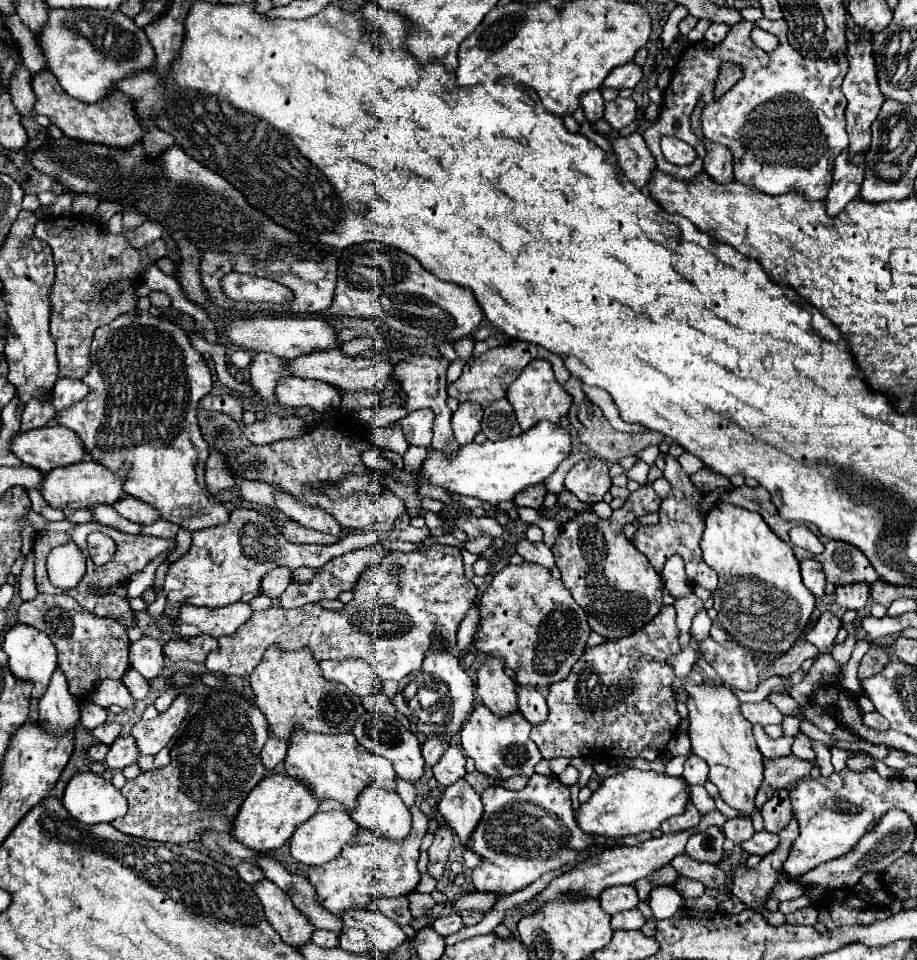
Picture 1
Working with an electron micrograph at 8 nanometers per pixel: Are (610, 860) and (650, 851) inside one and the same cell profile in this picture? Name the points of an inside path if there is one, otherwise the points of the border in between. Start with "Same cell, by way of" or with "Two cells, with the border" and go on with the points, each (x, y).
Same cell, by way of (630, 860)

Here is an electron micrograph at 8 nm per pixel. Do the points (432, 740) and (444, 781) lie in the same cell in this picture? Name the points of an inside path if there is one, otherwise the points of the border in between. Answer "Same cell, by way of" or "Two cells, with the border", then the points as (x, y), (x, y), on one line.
Two cells, with the border (432, 768), (439, 762), (439, 759), (443, 756), (443, 753), (450, 747), (451, 744)

